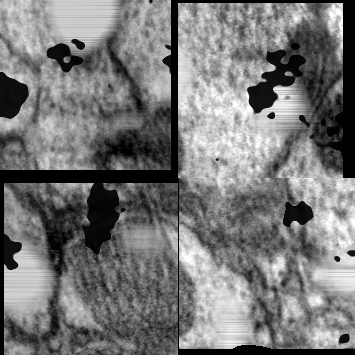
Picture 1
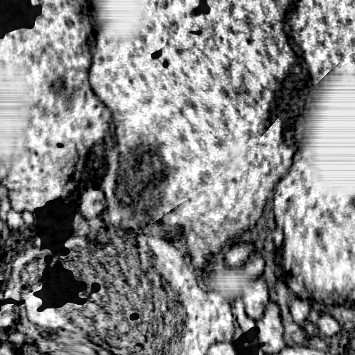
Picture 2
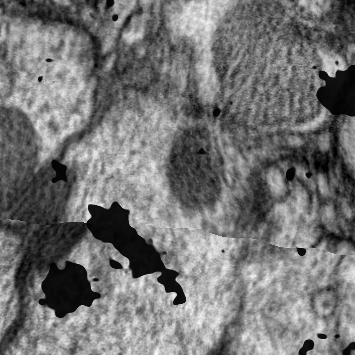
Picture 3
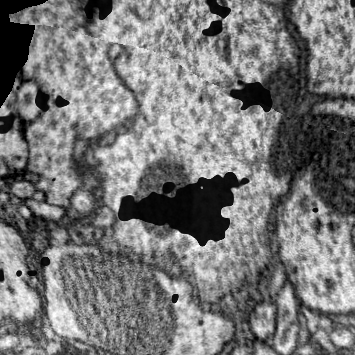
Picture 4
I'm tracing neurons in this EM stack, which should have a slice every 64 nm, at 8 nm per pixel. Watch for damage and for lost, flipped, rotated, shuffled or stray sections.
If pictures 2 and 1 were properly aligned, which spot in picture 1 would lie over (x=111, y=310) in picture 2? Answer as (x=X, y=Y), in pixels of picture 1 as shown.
(x=120, y=300)

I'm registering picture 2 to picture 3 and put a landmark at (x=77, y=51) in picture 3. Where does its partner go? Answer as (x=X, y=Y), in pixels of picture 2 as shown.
(x=298, y=265)

